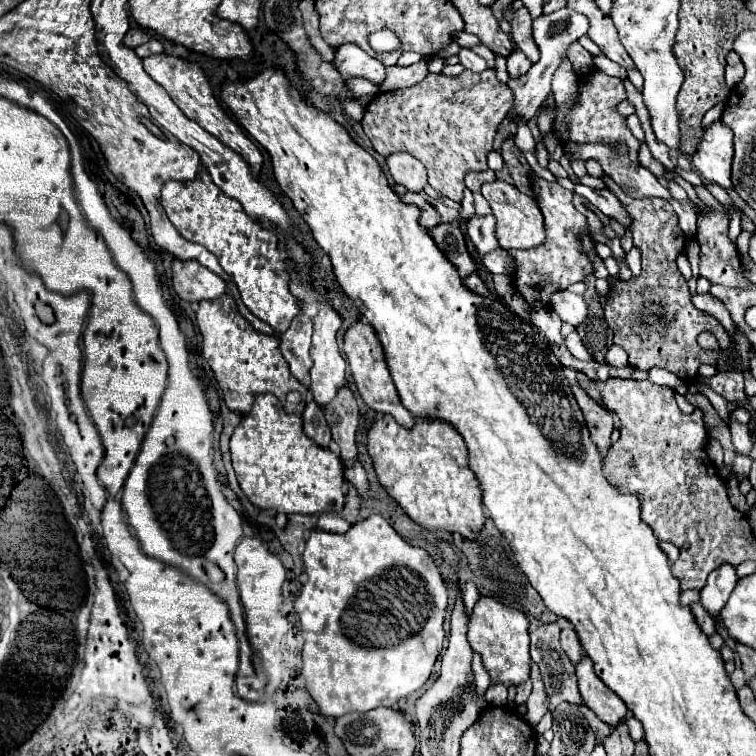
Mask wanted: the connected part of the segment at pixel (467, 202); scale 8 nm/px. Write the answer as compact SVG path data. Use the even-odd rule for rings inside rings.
M466 188L462 199L462 209L460 209L460 221L470 219L472 215L474 215L473 193Z

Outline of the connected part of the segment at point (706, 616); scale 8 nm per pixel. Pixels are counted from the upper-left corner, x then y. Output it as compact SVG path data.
M696 601L696 603L692 603L692 613L694 613L694 617L696 617L696 621L698 621L698 625L702 627L702 631L704 633L708 633L708 635L712 635L714 631L716 631L716 627L714 627L714 619L710 617L710 613L702 607L702 603L700 601Z

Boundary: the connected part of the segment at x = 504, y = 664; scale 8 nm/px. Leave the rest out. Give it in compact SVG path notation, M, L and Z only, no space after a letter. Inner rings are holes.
M480 597L474 613L468 623L468 643L474 653L480 653L484 669L490 673L490 685L502 683L522 685L530 677L530 637L528 637L528 619L522 611L506 607L492 597Z

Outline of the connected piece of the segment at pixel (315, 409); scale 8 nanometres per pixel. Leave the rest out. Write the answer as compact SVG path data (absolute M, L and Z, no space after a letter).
M308 401L306 403L306 409L302 413L302 419L304 419L304 433L316 441L318 445L322 447L328 447L332 437L330 437L330 431L328 431L328 425L324 421L324 413L322 413L322 407L314 401Z

